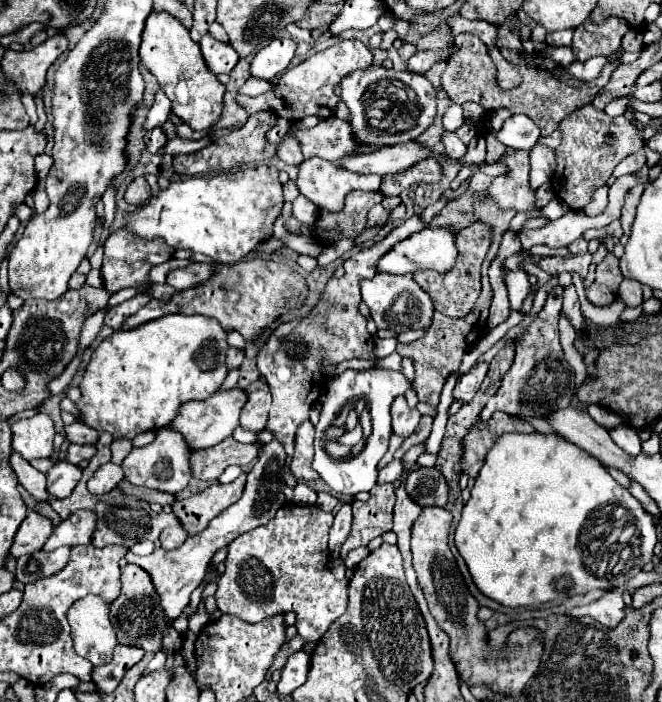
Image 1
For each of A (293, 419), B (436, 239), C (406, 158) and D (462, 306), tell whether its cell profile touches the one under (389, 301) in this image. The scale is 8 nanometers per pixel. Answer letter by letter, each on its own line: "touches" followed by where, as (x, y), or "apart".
A: touches (359, 285)
B: touches (394, 274)
C: apart
D: touches (424, 290)

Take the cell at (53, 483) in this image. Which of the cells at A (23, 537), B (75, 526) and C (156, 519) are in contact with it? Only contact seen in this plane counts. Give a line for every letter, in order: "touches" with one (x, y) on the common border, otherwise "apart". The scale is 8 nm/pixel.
A: apart
B: apart
C: touches (72, 489)

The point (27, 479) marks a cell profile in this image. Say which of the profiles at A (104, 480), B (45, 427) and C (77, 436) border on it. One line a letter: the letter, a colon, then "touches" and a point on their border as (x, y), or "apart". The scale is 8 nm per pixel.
A: apart
B: touches (20, 454)
C: apart

